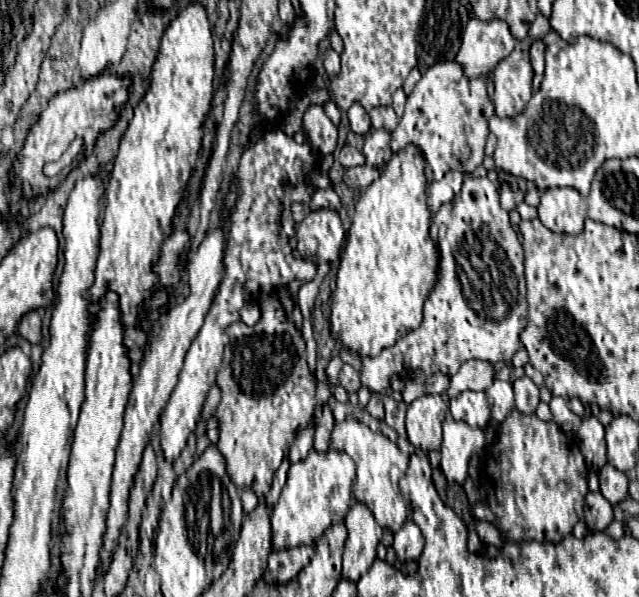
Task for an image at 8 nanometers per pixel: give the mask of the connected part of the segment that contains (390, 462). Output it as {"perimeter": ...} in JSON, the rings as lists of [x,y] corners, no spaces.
{"perimeter":[[[345,419],[343,423],[335,423],[335,429],[331,433],[333,449],[345,451],[355,463],[357,463],[357,481],[353,487],[353,495],[359,503],[363,503],[375,517],[375,521],[389,531],[399,531],[409,515],[409,505],[403,499],[399,491],[399,479],[407,471],[409,457],[399,451],[399,447],[389,441],[383,433],[373,433],[367,425],[355,419]]]}

